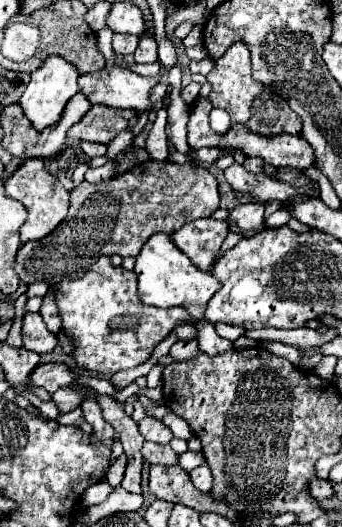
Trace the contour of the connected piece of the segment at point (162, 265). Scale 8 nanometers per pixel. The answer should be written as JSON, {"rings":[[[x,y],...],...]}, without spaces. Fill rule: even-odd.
{"rings":[[[165,233],[151,235],[151,239],[143,245],[141,255],[137,257],[135,273],[137,273],[137,279],[139,279],[139,299],[145,305],[187,309],[187,313],[193,319],[191,323],[197,329],[197,341],[199,341],[199,349],[203,353],[219,355],[223,351],[233,349],[233,343],[219,337],[215,327],[205,317],[205,309],[207,309],[209,299],[221,289],[219,279],[211,271],[201,271],[197,265],[193,265],[191,259],[187,259],[187,255],[183,255],[183,251],[179,251],[175,247],[175,243],[171,243],[169,235],[165,235]]]}

